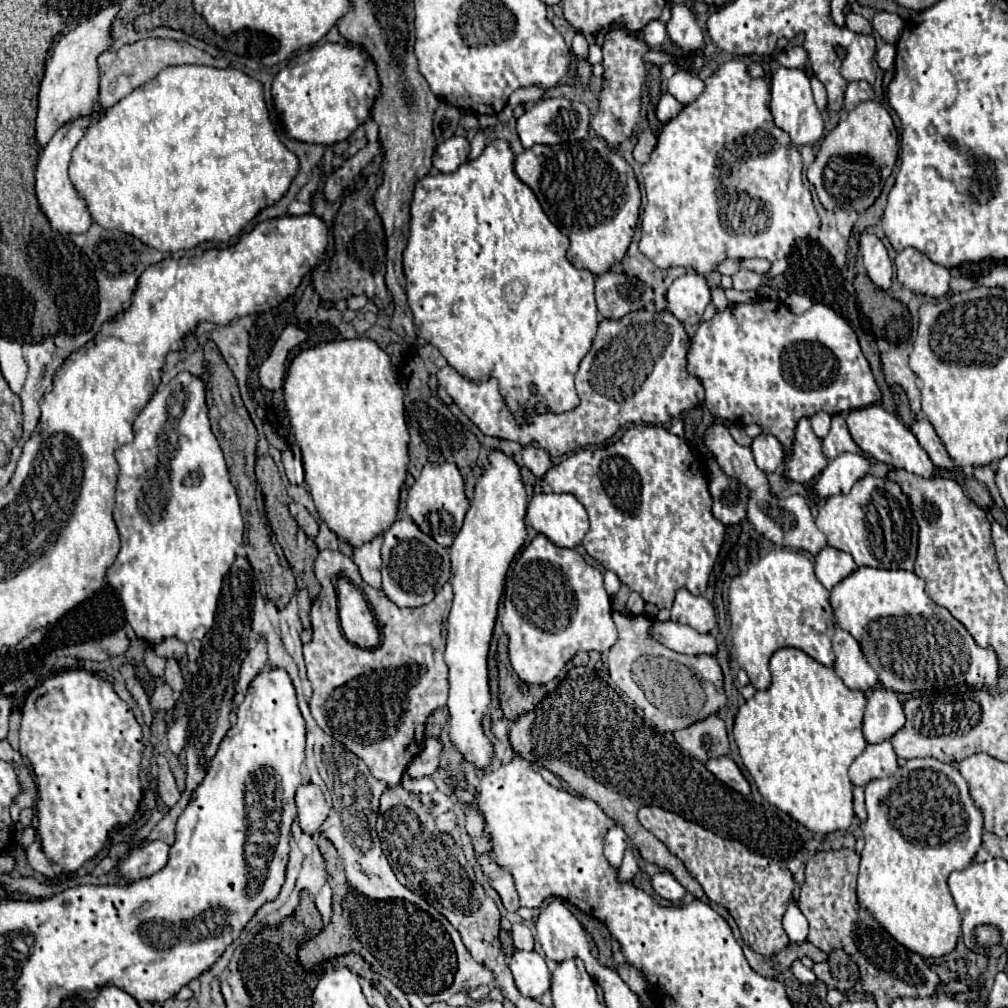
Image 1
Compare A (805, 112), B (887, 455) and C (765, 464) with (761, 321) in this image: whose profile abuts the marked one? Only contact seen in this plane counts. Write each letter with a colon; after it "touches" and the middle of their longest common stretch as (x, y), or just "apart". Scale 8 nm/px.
A: apart
B: touches (862, 406)
C: touches (778, 442)

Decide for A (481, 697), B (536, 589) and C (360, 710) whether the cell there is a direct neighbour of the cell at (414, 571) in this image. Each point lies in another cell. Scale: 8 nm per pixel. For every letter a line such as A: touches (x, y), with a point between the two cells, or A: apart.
A: touches (449, 563)
B: apart
C: touches (415, 606)

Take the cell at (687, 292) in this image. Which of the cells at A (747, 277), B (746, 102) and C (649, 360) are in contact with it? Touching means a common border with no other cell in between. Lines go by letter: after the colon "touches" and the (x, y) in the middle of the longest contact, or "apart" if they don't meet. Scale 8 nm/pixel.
A: apart
B: touches (696, 271)
C: touches (676, 317)

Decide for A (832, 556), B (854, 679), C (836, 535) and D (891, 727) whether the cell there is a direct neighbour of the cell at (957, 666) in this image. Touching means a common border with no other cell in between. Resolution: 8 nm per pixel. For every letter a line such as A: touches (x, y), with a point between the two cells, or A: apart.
A: touches (844, 578)
B: touches (861, 650)
C: touches (886, 568)
D: touches (888, 688)

